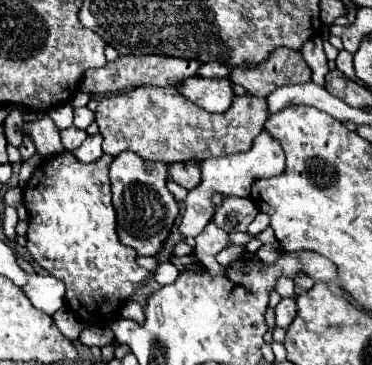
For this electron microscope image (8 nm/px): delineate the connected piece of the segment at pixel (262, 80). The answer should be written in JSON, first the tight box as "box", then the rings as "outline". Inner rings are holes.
{"box":[230,48,312,98],"outline":[[[280,48],[272,52],[272,56],[256,66],[254,70],[242,70],[234,68],[230,74],[234,84],[244,86],[252,96],[266,98],[272,94],[272,90],[286,86],[286,84],[300,84],[312,80],[312,70],[304,62],[300,52]]]}

